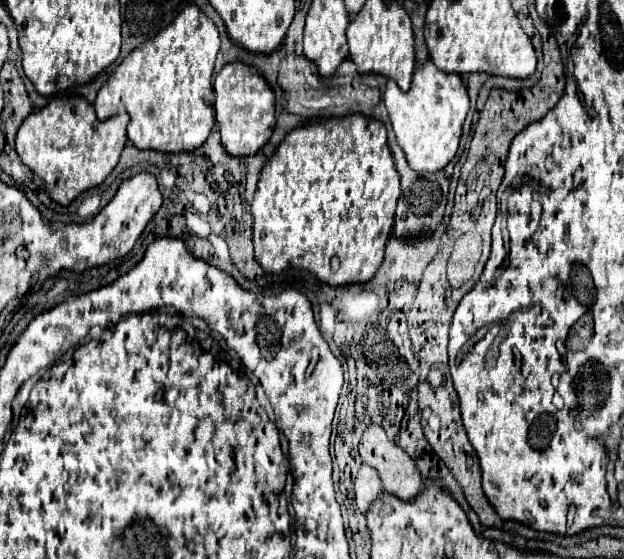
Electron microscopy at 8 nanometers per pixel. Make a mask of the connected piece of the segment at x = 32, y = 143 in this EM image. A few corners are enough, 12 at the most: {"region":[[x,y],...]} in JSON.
{"region":[[81,96],[25,118],[17,154],[51,200],[99,186],[129,116],[101,122]]}

